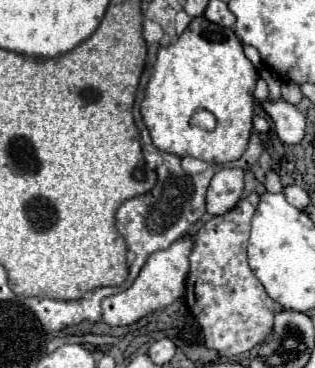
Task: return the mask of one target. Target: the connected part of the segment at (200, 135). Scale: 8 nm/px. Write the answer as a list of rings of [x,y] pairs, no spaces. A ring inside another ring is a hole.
[[[204,16],[192,18],[174,44],[158,48],[154,72],[146,86],[142,118],[154,146],[176,156],[192,156],[210,164],[238,160],[244,154],[252,132],[252,94],[256,80],[258,74],[244,56],[242,42],[230,28],[218,26]],[[202,108],[216,116],[216,130],[190,128],[192,114]]]

